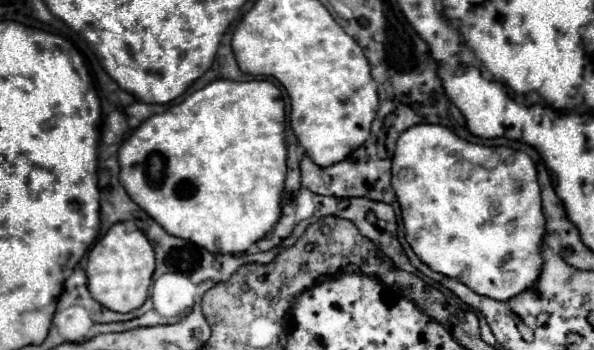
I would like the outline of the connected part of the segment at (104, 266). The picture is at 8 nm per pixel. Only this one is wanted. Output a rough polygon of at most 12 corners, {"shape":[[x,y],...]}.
{"shape":[[114,224],[88,252],[88,290],[114,312],[148,298],[154,250]]}

